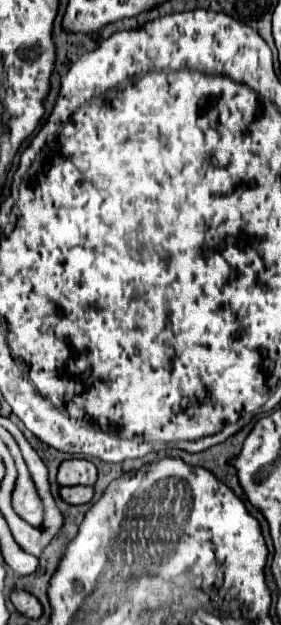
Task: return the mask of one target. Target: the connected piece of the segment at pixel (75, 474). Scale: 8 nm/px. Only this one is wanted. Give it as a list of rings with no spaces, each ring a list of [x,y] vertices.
[[[81,458],[65,460],[59,464],[57,470],[59,486],[93,486],[95,478],[97,478],[97,468]]]

